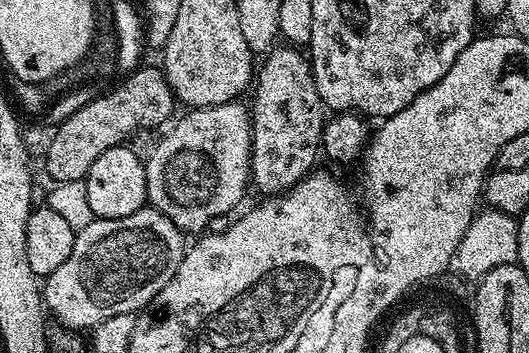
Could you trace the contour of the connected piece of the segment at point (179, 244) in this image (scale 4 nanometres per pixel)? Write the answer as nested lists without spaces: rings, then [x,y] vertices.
[[[151,207],[134,211],[134,215],[126,215],[122,219],[93,219],[85,229],[77,232],[74,251],[70,251],[66,263],[62,263],[62,267],[43,282],[42,300],[51,316],[53,313],[60,317],[64,324],[61,326],[72,331],[91,331],[98,323],[110,319],[110,315],[135,314],[149,305],[154,295],[174,279],[174,271],[178,271],[178,263],[182,263],[185,248],[186,237],[182,230]]]

